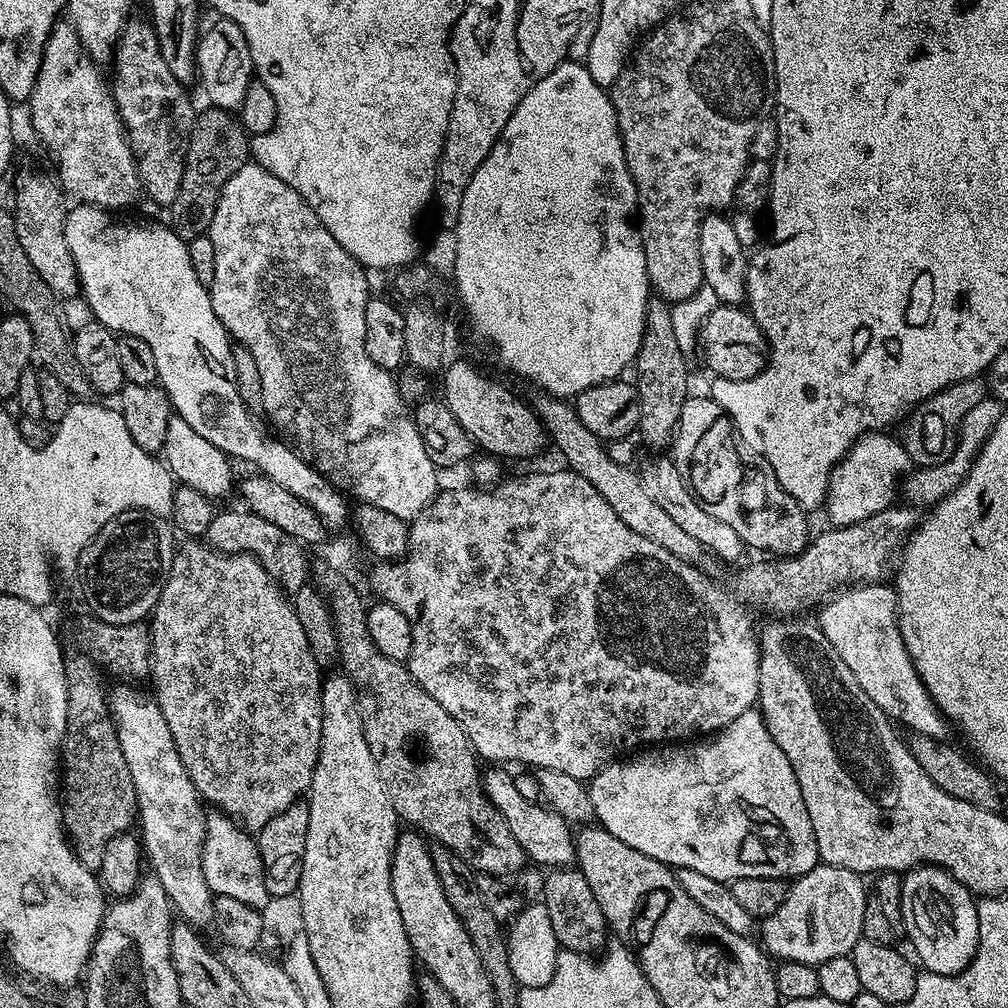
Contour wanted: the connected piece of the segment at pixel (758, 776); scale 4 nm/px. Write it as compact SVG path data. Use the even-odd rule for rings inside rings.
M756 710L738 714L738 718L734 718L734 722L721 728L711 738L704 738L696 743L672 742L664 747L652 746L647 750L637 751L627 758L620 758L611 764L605 764L592 777L587 785L587 790L592 803L592 814L598 821L599 827L614 834L614 838L618 838L618 842L626 842L626 846L646 854L646 858L654 858L658 862L667 864L673 870L685 872L696 870L700 874L723 882L741 880L742 878L766 878L767 880L788 882L797 876L805 876L811 868L816 867L820 860L820 855L816 849L814 830L810 826L810 814L806 814L806 802L802 802L802 790L798 786L798 778L794 778L790 758L786 758L786 754L782 754L778 742L774 742L774 738L770 734L763 716Z

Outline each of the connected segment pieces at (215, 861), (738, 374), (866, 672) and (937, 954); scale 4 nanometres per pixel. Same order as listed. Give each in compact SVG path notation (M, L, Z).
M220 810L213 811L204 825L202 874L206 874L206 886L210 886L216 896L246 902L246 906L257 910L263 910L268 904L270 897L264 881L259 843L253 833L238 826L231 816Z
M719 303L717 308L703 320L699 328L698 344L701 349L704 347L704 364L713 372L711 374L713 377L722 380L753 380L766 367L768 342L764 339L764 331L760 329L751 312L743 307Z
M869 582L835 593L819 609L818 625L838 658L846 662L858 685L870 694L871 701L887 714L889 720L897 725L905 724L909 733L917 732L947 741L950 725L936 708L918 670L914 670L914 662L902 642L896 590L886 585L884 582Z
M921 866L909 868L902 876L902 929L903 935L908 935L912 948L916 951L915 959L919 967L926 972L942 974L943 976L956 976L976 956L978 946L978 914L977 901L973 893L968 891L964 884L959 884L946 870Z

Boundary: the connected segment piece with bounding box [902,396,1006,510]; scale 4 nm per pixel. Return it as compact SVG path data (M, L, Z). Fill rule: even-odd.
M986 396L982 402L978 402L977 406L974 406L962 420L954 454L946 462L942 462L938 466L933 468L920 466L915 470L909 471L903 477L902 496L908 499L905 501L918 510L924 510L929 506L935 506L942 497L948 496L949 493L956 489L964 481L965 474L969 472L970 466L976 460L976 454L980 452L981 446L984 445L985 438L992 432L992 428L997 424L998 418L1005 411L1006 408L1003 401L996 397Z

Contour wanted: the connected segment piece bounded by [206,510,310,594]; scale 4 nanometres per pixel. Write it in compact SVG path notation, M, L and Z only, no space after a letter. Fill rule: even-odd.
M247 510L241 512L221 512L217 511L213 520L210 522L206 540L211 547L218 552L247 552L249 556L256 557L260 561L260 565L268 571L270 578L276 581L285 593L293 594L299 591L301 587L307 585L310 580L310 572L308 576L308 556L305 545L301 544L290 534L286 534L286 530L278 530L278 526L274 526L274 522L266 522L266 518L258 518L258 514Z

